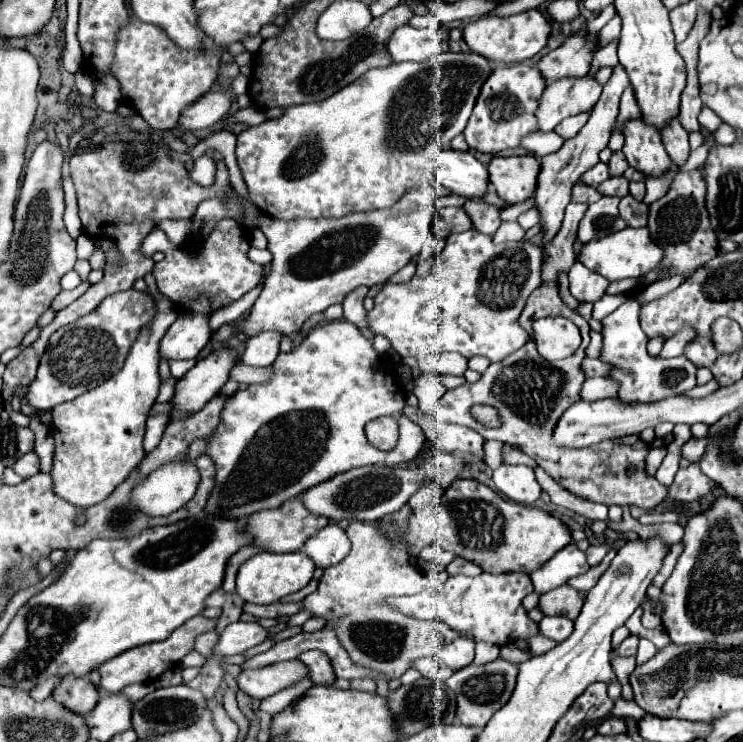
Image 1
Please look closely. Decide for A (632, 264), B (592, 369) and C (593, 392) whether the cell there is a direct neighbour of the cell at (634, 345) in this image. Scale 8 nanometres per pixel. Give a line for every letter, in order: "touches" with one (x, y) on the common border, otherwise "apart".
A: apart
B: touches (610, 363)
C: touches (617, 383)

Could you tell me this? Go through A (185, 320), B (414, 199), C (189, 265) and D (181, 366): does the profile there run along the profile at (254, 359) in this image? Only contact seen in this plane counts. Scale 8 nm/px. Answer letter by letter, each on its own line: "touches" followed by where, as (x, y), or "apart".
A: apart
B: touches (265, 331)
C: apart
D: apart

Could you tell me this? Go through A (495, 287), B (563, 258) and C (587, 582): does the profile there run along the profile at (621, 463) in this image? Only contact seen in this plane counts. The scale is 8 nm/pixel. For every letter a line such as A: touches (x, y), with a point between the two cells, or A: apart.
A: touches (523, 309)
B: touches (551, 281)
C: apart

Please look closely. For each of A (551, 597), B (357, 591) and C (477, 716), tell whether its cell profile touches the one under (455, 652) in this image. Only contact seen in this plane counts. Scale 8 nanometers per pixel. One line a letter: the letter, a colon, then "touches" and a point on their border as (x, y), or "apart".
A: apart
B: touches (454, 639)
C: touches (464, 667)

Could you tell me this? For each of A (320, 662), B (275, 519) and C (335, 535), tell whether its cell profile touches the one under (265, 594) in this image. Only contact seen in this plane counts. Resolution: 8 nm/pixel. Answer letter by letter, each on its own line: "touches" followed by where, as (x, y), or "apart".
A: apart
B: touches (282, 552)
C: touches (309, 558)

